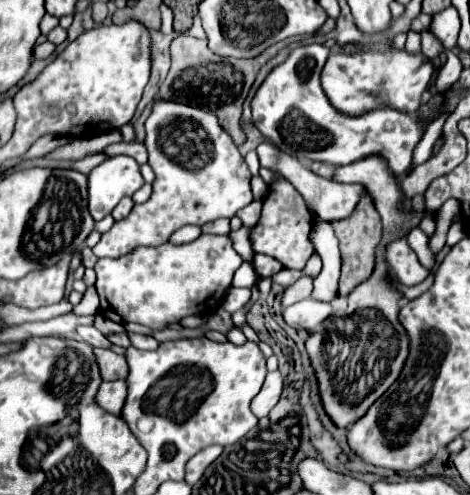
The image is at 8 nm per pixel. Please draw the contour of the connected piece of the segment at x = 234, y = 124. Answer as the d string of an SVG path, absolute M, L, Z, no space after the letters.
M178 35L170 45L172 67L170 67L170 73L168 73L166 81L160 87L160 99L188 103L188 105L192 105L192 101L194 101L196 107L204 107L204 109L212 111L218 117L224 131L228 131L228 135L234 139L234 143L242 145L246 141L246 133L240 127L240 117L242 117L242 105L246 101L246 95L248 95L260 67L270 57L274 57L282 47L286 47L288 43L292 43L292 39L282 41L276 47L270 47L268 51L258 55L256 59L242 61L242 59L214 55L208 49L206 39L196 39L196 37L190 37L190 35Z

